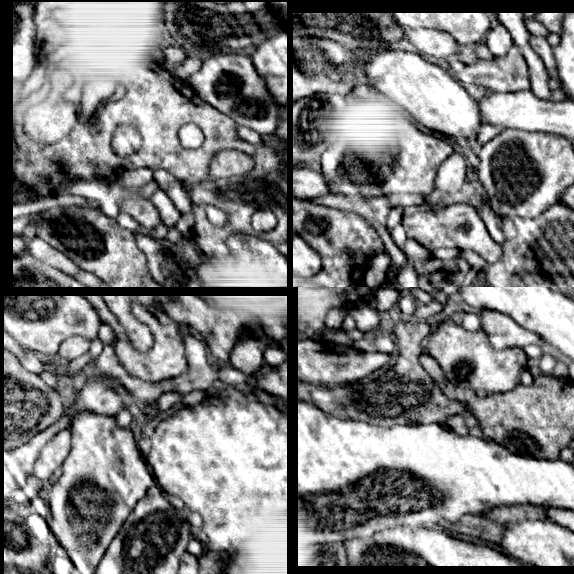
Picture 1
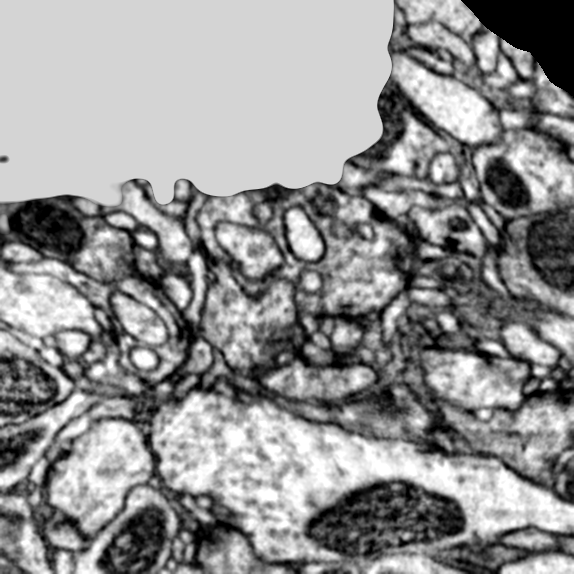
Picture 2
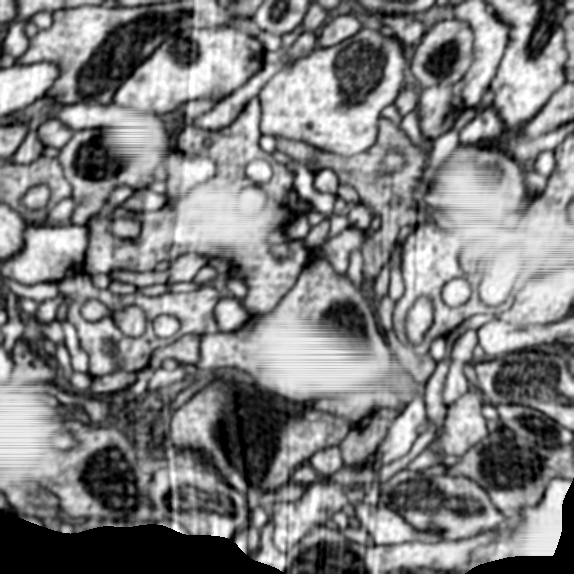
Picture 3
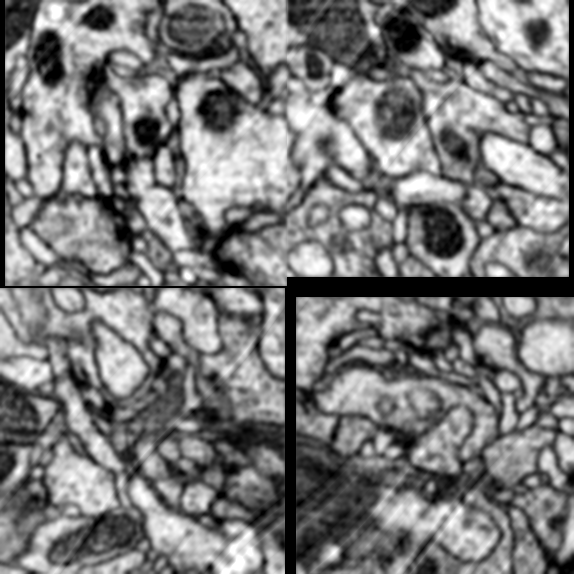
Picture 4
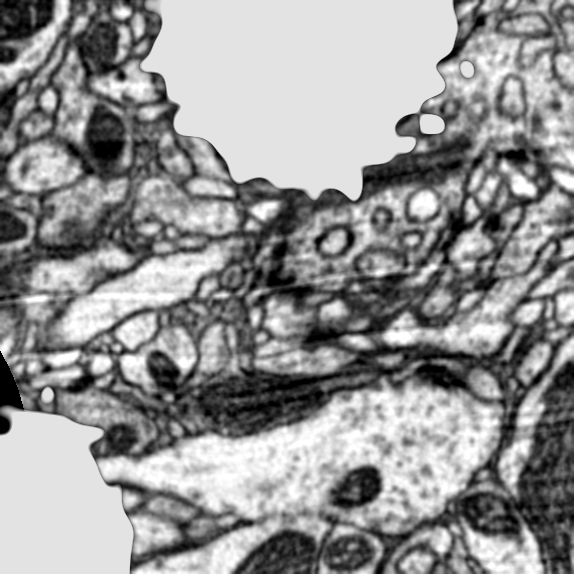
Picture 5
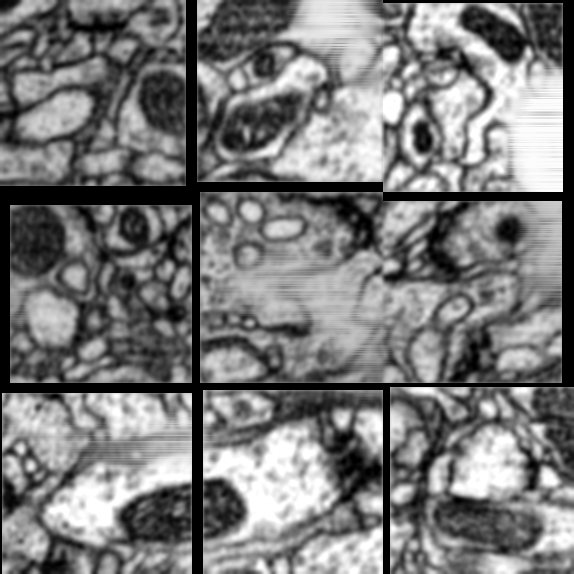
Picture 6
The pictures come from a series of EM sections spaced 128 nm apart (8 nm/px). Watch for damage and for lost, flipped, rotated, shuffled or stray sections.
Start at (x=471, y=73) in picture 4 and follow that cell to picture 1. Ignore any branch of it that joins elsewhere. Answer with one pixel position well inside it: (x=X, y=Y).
(x=439, y=45)

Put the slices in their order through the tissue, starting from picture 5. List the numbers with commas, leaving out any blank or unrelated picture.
5, 1, 2, 6, 4, 3

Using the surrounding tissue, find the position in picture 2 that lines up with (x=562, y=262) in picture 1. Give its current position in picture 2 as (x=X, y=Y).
(x=569, y=262)

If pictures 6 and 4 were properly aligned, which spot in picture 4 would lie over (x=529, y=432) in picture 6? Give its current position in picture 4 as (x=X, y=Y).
(x=44, y=448)

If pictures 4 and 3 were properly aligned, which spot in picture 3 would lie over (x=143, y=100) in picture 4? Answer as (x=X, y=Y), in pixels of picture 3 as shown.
(x=445, y=48)

